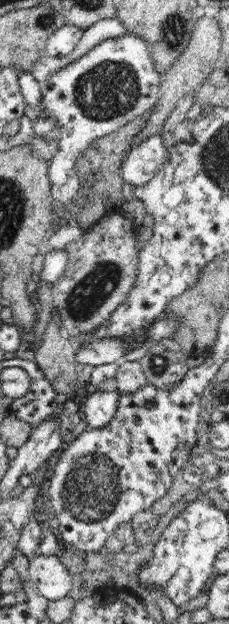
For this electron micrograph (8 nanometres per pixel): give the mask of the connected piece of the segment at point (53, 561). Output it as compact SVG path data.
M56 555L31 557L29 577L39 594L49 602L68 597L75 588L68 567Z

